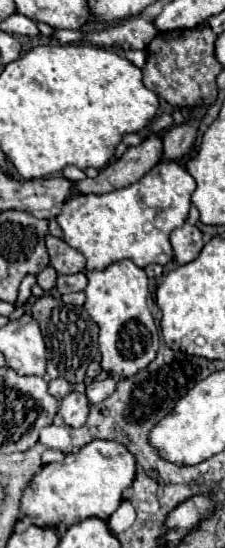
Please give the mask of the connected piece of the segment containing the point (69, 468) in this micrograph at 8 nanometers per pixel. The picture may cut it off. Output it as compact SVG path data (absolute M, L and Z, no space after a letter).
M94 440L76 454L68 454L62 462L46 464L24 488L20 512L40 528L58 528L62 520L72 526L92 516L108 520L122 502L126 486L134 482L134 466L134 456L122 444Z

